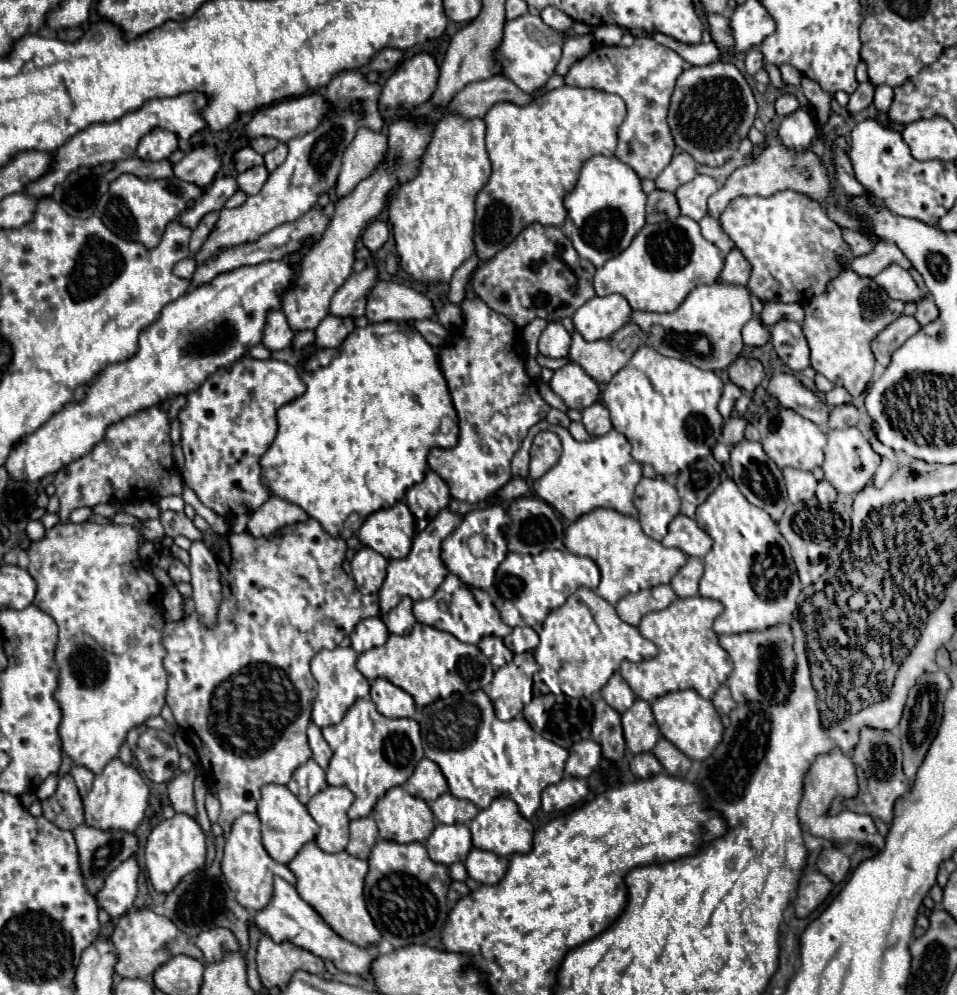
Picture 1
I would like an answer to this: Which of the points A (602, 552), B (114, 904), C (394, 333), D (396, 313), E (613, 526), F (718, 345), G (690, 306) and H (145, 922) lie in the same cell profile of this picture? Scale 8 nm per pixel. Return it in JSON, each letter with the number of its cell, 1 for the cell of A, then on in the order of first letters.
{"A":1,"B":2,"C":3,"D":4,"E":1,"F":5,"G":5,"H":6}

